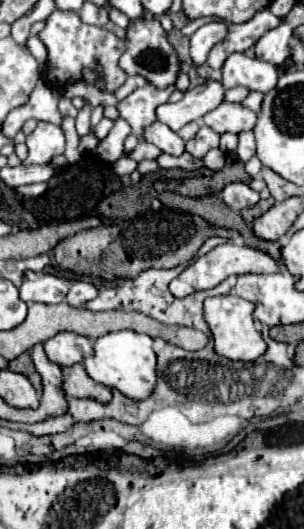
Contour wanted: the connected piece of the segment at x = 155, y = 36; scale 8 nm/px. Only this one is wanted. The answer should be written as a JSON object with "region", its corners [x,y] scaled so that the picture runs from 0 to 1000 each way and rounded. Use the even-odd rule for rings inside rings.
{"region":[[[484,30],[484,34],[424,38],[424,49],[411,53],[405,79],[411,79],[411,98],[391,110],[391,129],[411,132],[418,144],[457,140],[457,144],[484,147],[510,166],[530,166],[530,170],[576,159],[582,140],[595,132],[595,113],[582,106],[569,83],[549,72],[549,60],[530,53],[523,34]]]}

